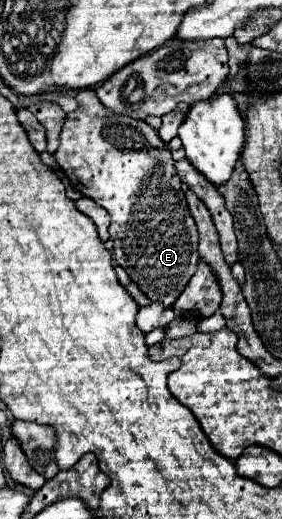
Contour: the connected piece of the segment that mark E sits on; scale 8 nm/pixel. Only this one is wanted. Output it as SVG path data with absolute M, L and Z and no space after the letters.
M93 89L73 91L79 107L67 113L63 121L63 131L59 135L59 149L53 153L57 165L65 171L71 185L85 197L93 199L111 215L109 235L113 241L113 257L121 265L133 283L151 299L161 301L171 307L183 287L195 273L199 253L197 253L197 227L189 213L185 193L181 189L179 175L175 171L175 161L171 149L159 137L159 133L145 121L131 119L129 115L115 115L107 111Z

